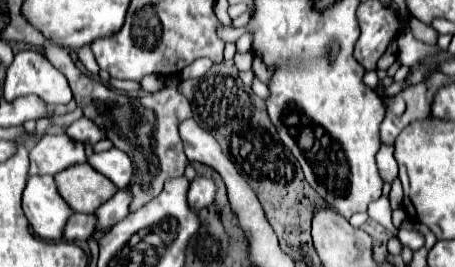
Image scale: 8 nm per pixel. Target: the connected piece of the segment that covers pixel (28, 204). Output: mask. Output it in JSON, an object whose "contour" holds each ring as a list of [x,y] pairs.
{"contour":[[[31,176],[23,192],[23,212],[37,236],[43,240],[63,240],[63,228],[73,214],[57,192],[53,176]]]}

